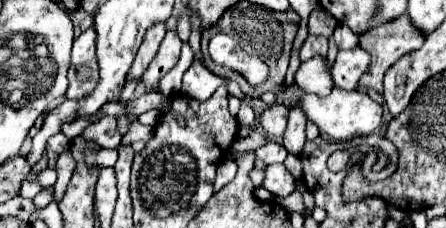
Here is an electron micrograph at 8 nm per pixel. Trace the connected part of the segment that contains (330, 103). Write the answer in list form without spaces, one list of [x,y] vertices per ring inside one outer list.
[[[334,87],[330,95],[326,97],[316,97],[316,95],[304,95],[300,107],[304,109],[306,117],[314,121],[320,129],[320,137],[326,141],[350,141],[360,135],[372,135],[372,131],[380,125],[382,121],[382,105],[372,101],[364,91],[346,91]]]

